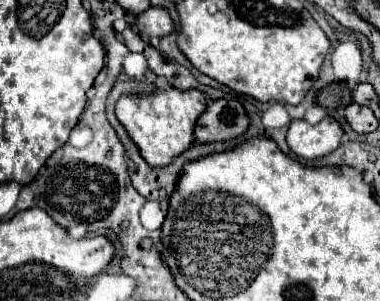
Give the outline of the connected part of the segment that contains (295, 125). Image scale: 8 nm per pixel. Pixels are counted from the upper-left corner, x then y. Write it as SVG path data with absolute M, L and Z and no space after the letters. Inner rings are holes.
M325 116L315 126L305 120L293 120L287 132L287 144L301 158L323 158L343 144L343 128L333 116Z

